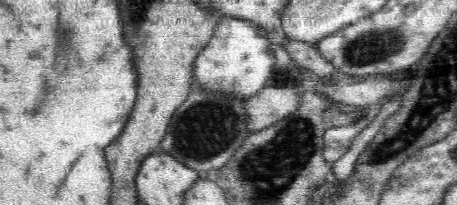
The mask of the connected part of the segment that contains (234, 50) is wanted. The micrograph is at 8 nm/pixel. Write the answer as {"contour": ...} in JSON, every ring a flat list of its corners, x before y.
{"contour":[[223,16,213,33,210,42,199,52,193,64,195,80,192,87,223,91,247,98,256,95,269,85,276,59,269,47,272,43,265,29,249,21]]}

